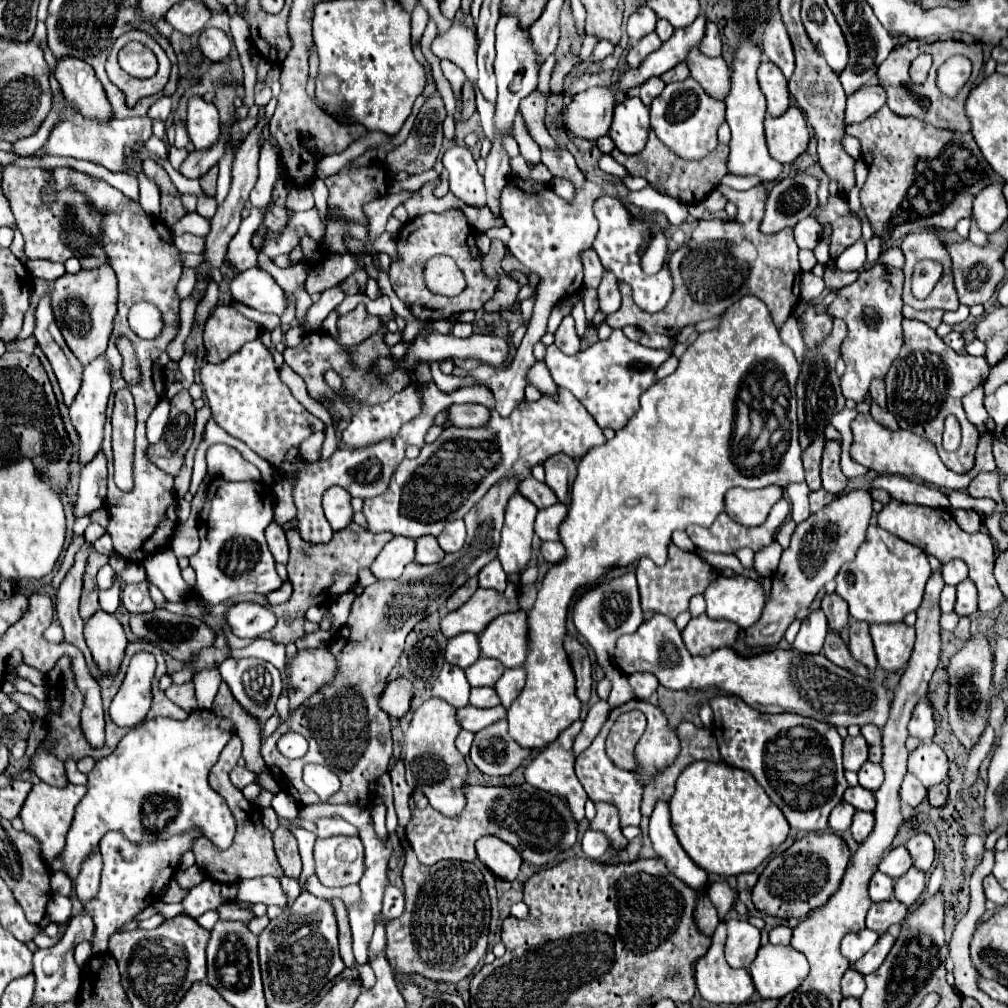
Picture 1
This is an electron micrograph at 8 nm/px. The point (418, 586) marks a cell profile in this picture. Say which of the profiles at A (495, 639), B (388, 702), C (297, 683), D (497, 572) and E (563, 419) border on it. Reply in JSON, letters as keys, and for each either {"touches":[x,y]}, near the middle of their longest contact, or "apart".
{"A":"apart","B":{"touches":[382,707]},"C":{"touches":[324,685]},"D":{"touches":[485,565]},"E":{"touches":[490,487]}}

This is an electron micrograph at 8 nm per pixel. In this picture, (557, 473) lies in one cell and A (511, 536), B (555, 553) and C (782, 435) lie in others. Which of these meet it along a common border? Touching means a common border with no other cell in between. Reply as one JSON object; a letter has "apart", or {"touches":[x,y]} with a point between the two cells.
{"A":"apart","B":"apart","C":{"touches":[573,482]}}

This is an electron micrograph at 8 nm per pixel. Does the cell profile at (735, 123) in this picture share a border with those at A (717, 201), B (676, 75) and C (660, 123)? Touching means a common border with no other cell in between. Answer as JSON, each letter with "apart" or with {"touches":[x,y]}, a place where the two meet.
{"A":"apart","B":"apart","C":{"touches":[725,110]}}

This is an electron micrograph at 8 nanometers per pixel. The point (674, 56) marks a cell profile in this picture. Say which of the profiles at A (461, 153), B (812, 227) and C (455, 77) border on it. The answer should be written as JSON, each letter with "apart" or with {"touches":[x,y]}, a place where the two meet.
{"A":"apart","B":"apart","C":"apart"}

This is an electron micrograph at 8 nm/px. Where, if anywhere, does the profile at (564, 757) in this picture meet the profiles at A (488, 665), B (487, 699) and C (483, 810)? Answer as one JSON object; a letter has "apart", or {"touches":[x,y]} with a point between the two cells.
{"A":"apart","B":"apart","C":{"touches":[556,794]}}

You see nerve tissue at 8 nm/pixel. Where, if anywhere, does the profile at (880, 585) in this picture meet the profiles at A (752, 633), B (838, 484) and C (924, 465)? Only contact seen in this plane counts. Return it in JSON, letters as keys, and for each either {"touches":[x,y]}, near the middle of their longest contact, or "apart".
{"A":{"touches":[855,552]},"B":"apart","C":"apart"}

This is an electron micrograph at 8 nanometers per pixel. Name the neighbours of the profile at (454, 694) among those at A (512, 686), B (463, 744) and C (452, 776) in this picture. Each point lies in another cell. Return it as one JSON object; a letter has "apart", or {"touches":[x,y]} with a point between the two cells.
{"A":"apart","B":"apart","C":{"touches":[445,701]}}

